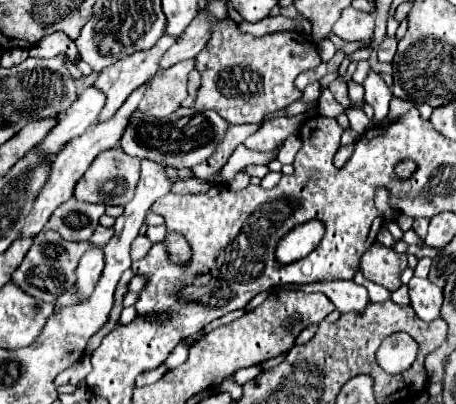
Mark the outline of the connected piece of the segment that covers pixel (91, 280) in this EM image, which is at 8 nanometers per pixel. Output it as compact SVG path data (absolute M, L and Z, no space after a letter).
M95 248L95 250L89 250L79 266L77 266L77 282L75 282L75 294L81 300L87 300L87 296L91 296L91 292L95 290L95 284L99 282L99 276L101 276L101 270L103 270L103 250L101 248Z

